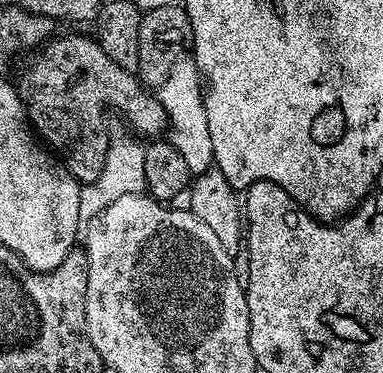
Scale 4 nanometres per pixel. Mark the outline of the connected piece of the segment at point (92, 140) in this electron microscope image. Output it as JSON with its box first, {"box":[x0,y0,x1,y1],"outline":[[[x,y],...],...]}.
{"box":[16,32,168,184],"outline":[[[70,32],[67,36],[57,36],[47,40],[31,55],[35,56],[27,62],[22,77],[16,80],[16,87],[26,108],[26,119],[35,133],[79,182],[92,184],[104,170],[110,145],[106,108],[123,112],[139,137],[158,138],[168,128],[164,106],[160,106],[157,95],[147,91],[135,73],[116,66],[93,35]]]}

